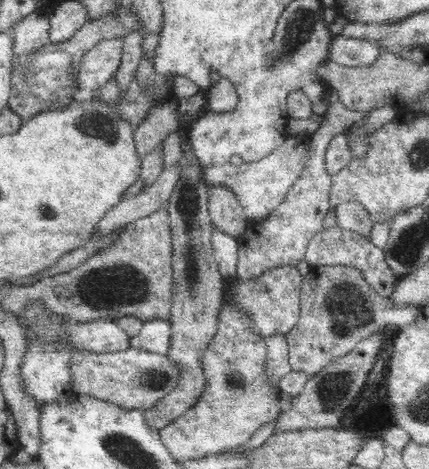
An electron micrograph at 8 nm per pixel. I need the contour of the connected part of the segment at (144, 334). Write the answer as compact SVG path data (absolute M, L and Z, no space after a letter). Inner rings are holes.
M152 319L143 322L139 333L131 338L129 346L166 355L170 346L170 339L170 321Z

